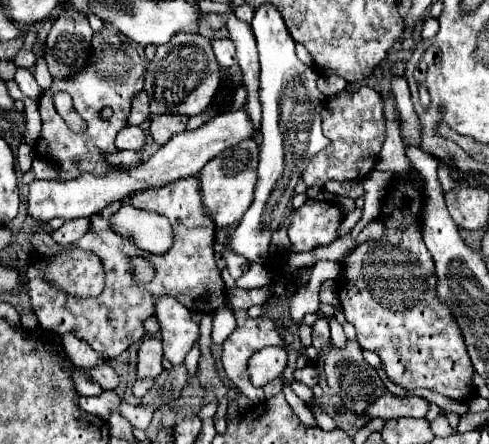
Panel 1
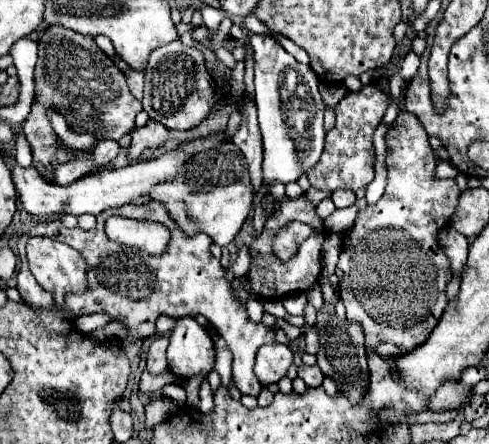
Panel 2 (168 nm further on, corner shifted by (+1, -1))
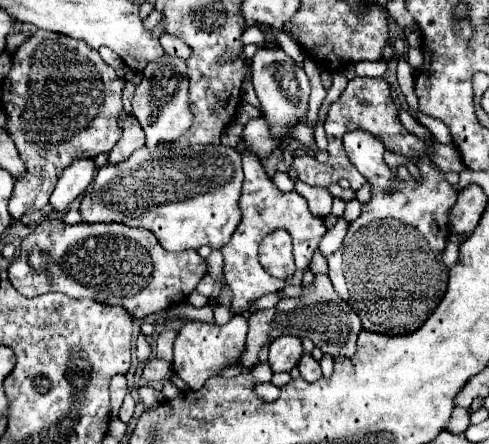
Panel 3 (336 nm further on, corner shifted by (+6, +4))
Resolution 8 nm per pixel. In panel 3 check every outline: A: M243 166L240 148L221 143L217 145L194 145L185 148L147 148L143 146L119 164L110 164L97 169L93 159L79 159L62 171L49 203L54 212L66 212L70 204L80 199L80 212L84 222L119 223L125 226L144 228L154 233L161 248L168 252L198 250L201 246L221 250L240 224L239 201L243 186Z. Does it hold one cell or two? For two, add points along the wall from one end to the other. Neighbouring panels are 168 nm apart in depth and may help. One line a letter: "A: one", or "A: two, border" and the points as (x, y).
A: two, border (97, 169), (89, 183), (80, 197)

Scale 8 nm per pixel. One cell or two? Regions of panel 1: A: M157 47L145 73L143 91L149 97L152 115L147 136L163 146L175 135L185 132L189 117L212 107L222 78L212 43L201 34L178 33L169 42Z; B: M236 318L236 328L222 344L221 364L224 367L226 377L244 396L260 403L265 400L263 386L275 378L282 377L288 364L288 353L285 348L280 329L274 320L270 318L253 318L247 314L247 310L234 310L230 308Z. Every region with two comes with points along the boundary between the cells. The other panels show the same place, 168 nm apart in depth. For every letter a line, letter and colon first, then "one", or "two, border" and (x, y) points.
A: two, border (152, 116), (154, 114), (173, 112), (188, 117)
B: two, border (281, 347), (262, 347), (249, 358), (247, 363), (249, 380), (254, 385), (262, 387)

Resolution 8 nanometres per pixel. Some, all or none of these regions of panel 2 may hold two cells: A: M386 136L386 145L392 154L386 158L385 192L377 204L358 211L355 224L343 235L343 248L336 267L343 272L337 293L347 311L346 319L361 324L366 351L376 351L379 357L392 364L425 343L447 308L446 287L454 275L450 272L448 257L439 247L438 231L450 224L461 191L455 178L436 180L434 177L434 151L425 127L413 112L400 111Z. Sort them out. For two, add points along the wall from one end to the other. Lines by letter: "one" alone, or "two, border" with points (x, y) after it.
A: one

